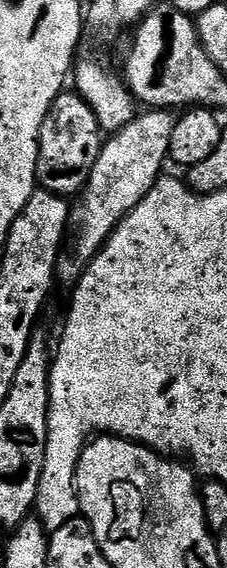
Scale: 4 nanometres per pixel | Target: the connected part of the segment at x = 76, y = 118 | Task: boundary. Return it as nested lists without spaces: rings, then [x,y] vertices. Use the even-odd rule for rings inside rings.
[[[74,90],[59,92],[40,126],[36,162],[37,187],[57,196],[77,197],[92,174],[92,166],[96,166],[96,158],[100,158],[103,143],[102,127],[96,114],[92,114],[92,106],[88,106],[86,99]]]

